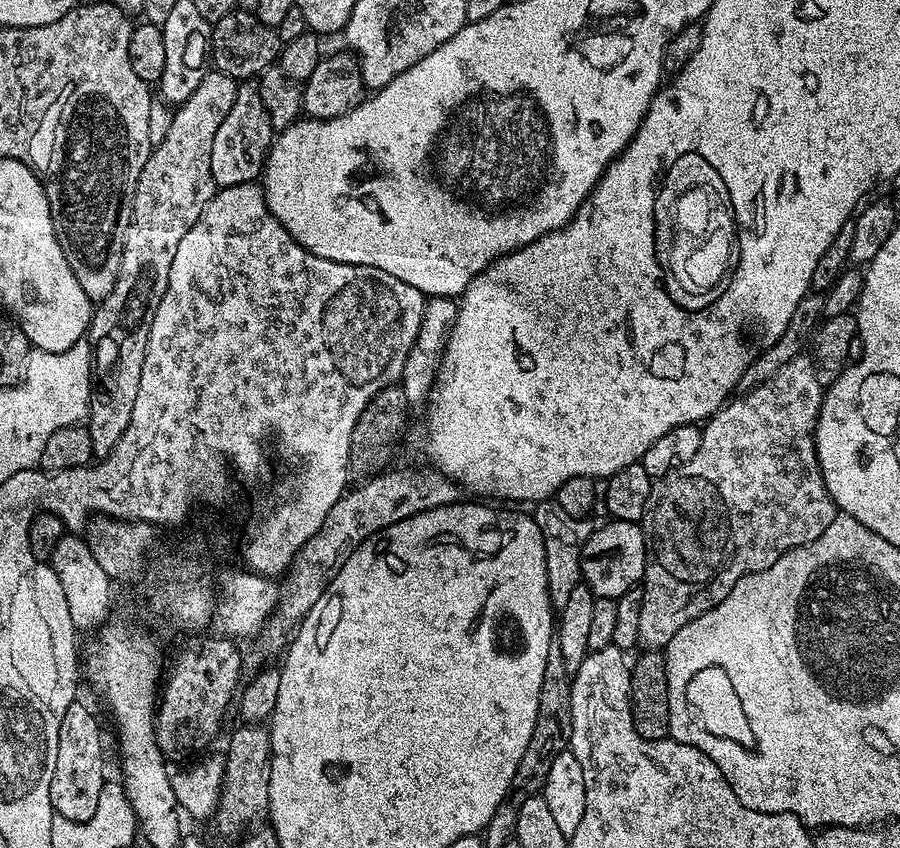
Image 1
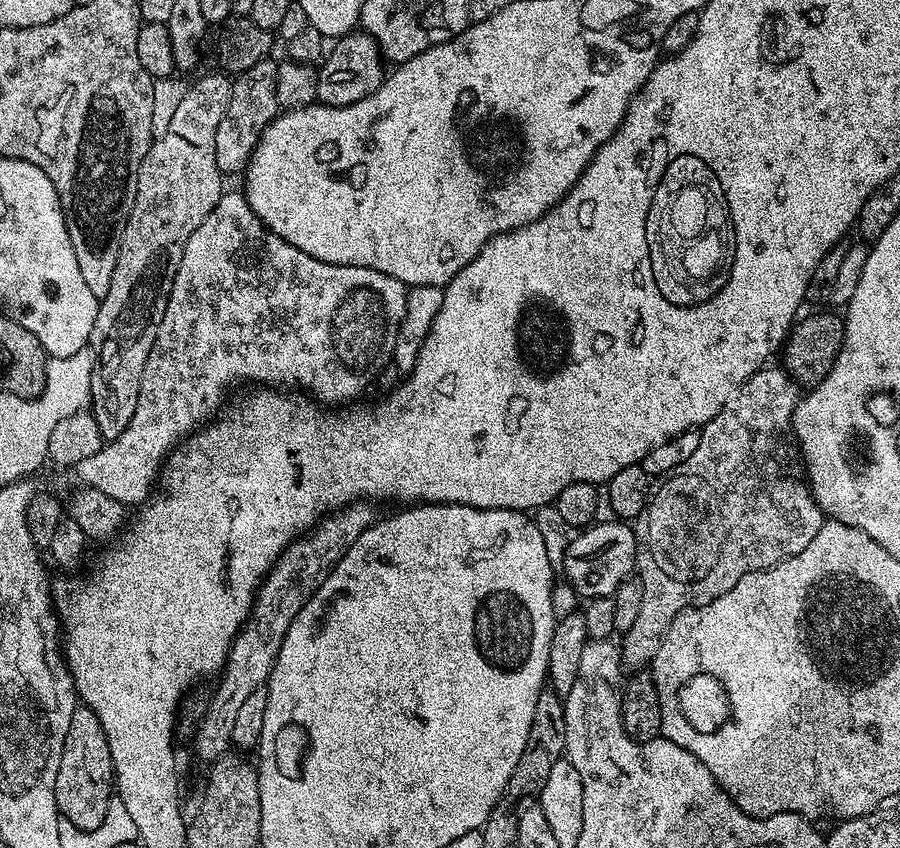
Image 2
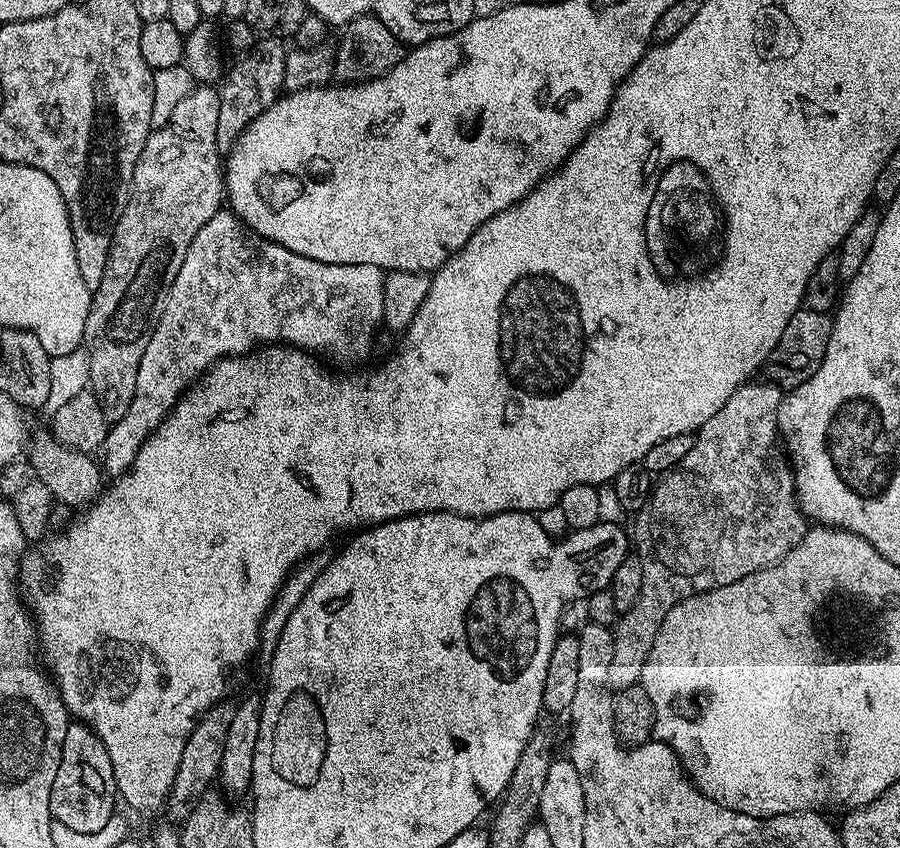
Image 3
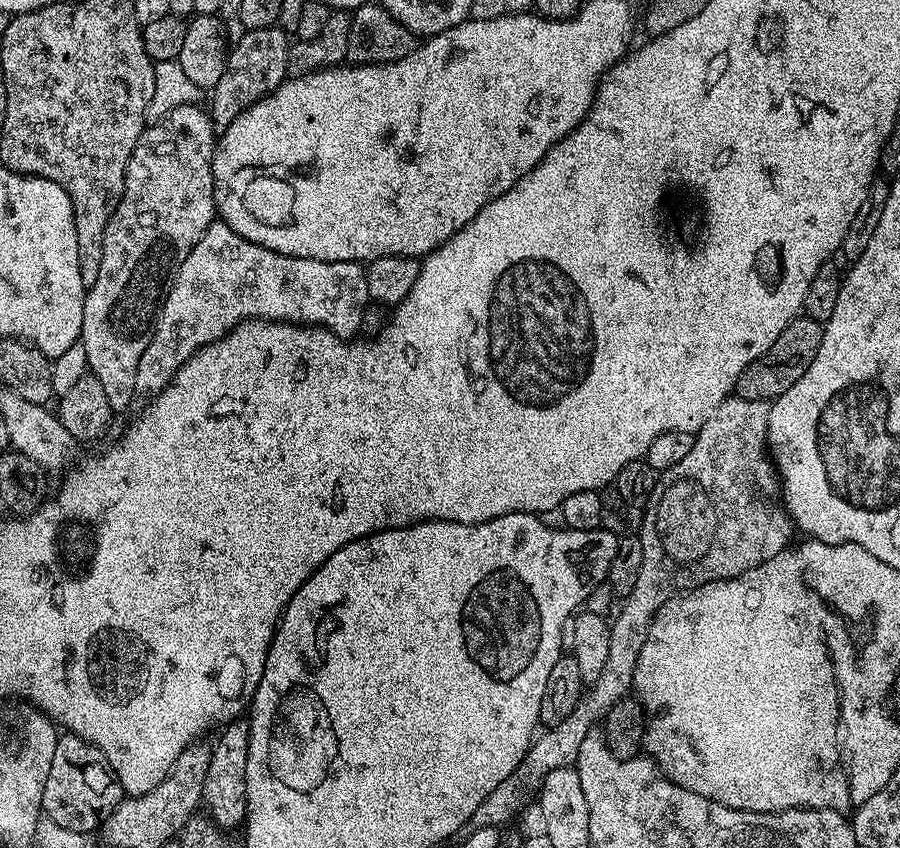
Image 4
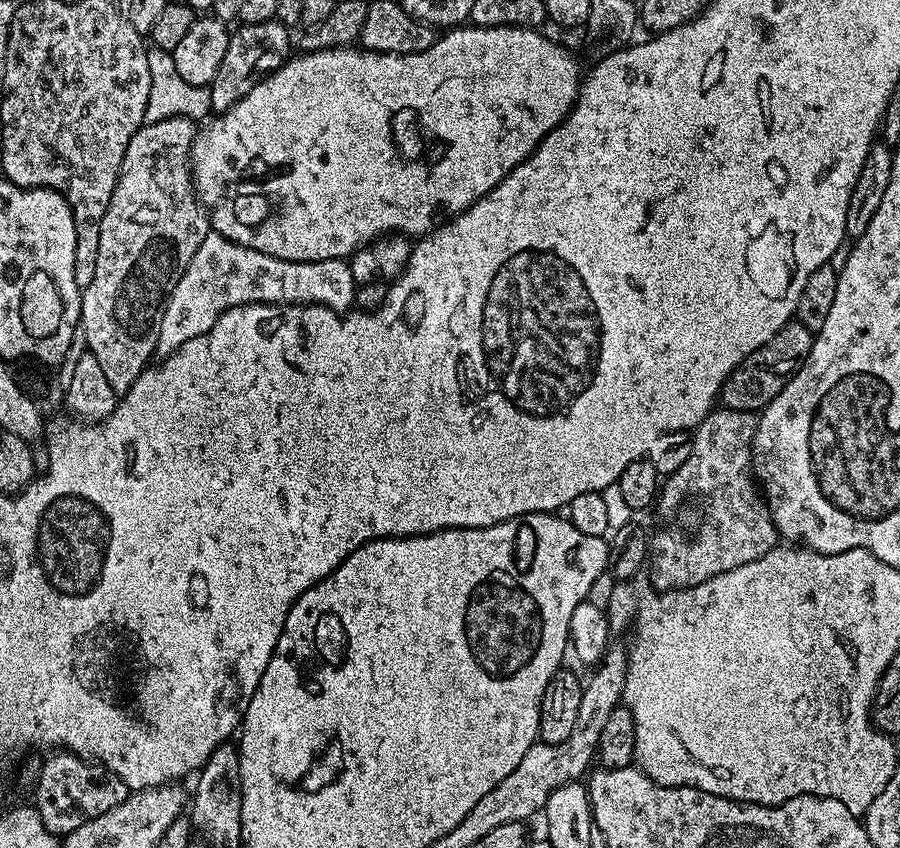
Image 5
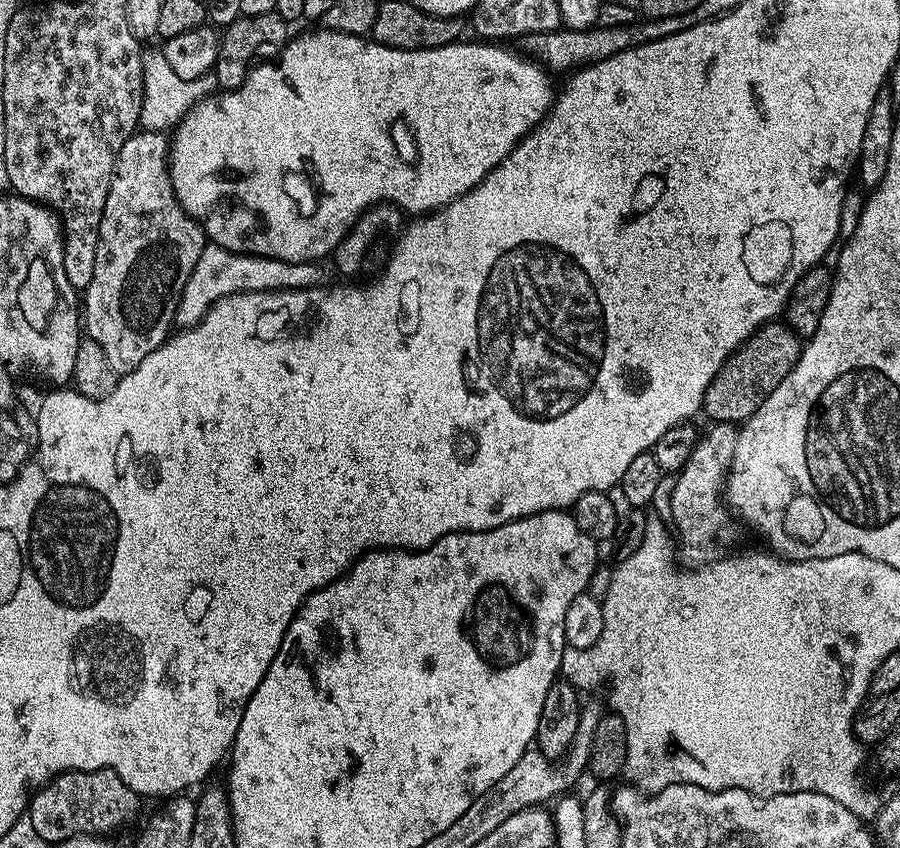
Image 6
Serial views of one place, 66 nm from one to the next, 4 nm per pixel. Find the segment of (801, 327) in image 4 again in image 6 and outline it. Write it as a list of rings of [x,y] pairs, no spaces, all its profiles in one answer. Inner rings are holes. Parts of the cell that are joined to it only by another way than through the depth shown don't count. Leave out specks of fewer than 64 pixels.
[[[773,322],[764,324],[758,331],[740,345],[731,358],[718,370],[714,382],[704,395],[703,415],[709,416],[709,421],[717,424],[739,425],[748,420],[766,402],[766,398],[794,370],[794,366],[800,357],[802,347],[801,337],[797,336],[787,323]]]

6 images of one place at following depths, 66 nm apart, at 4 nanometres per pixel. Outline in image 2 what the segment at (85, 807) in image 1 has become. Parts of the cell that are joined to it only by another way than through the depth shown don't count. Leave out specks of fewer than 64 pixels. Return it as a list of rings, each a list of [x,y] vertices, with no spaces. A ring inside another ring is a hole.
[[[77,706],[70,718],[70,730],[66,730],[66,742],[62,746],[62,762],[56,779],[56,808],[64,818],[92,816],[91,823],[98,825],[106,818],[109,800],[114,796],[114,773],[110,746],[98,722],[94,710]]]

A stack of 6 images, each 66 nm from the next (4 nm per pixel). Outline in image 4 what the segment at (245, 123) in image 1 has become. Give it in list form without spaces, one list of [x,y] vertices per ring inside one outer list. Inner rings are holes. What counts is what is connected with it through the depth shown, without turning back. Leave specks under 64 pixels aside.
[[[279,26],[262,30],[247,30],[240,41],[231,45],[226,70],[222,70],[222,78],[210,89],[212,108],[210,115],[217,129],[223,130],[238,118],[252,104],[257,104],[264,96],[283,84],[288,71],[289,33]]]

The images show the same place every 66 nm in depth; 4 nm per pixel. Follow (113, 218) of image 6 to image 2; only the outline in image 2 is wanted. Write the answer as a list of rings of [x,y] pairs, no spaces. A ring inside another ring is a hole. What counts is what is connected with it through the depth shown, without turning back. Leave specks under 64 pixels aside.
[[[216,72],[202,77],[193,88],[191,86],[185,91],[166,134],[153,139],[146,158],[142,158],[142,166],[138,166],[134,206],[124,224],[118,250],[118,266],[114,266],[110,290],[106,290],[106,294],[100,297],[98,318],[94,318],[90,341],[94,358],[94,371],[90,382],[90,411],[98,422],[98,430],[105,441],[118,438],[118,434],[122,434],[122,430],[130,426],[130,418],[134,418],[134,410],[138,406],[138,390],[142,386],[142,370],[146,370],[146,358],[150,358],[162,314],[166,314],[174,274],[178,274],[178,262],[182,262],[182,250],[186,250],[190,234],[194,234],[194,230],[198,230],[198,226],[206,222],[210,210],[214,210],[222,195],[222,173],[214,158],[214,134],[218,134],[218,122],[222,122],[230,106],[232,80],[227,75]]]

